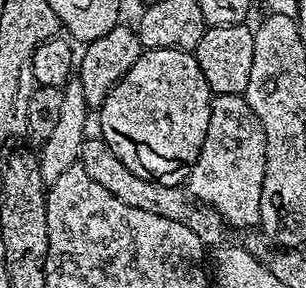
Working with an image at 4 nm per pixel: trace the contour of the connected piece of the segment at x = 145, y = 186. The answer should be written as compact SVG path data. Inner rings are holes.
M87 138L82 141L82 154L80 163L83 170L92 178L92 182L100 182L108 194L116 194L124 206L136 206L136 210L145 210L147 214L160 214L160 218L172 218L172 222L180 222L200 238L203 246L218 246L228 233L228 225L225 220L216 214L216 210L207 204L200 204L185 187L172 184L157 184L151 180L140 178L112 154L112 150L101 138ZM222 240L222 241L221 241Z

